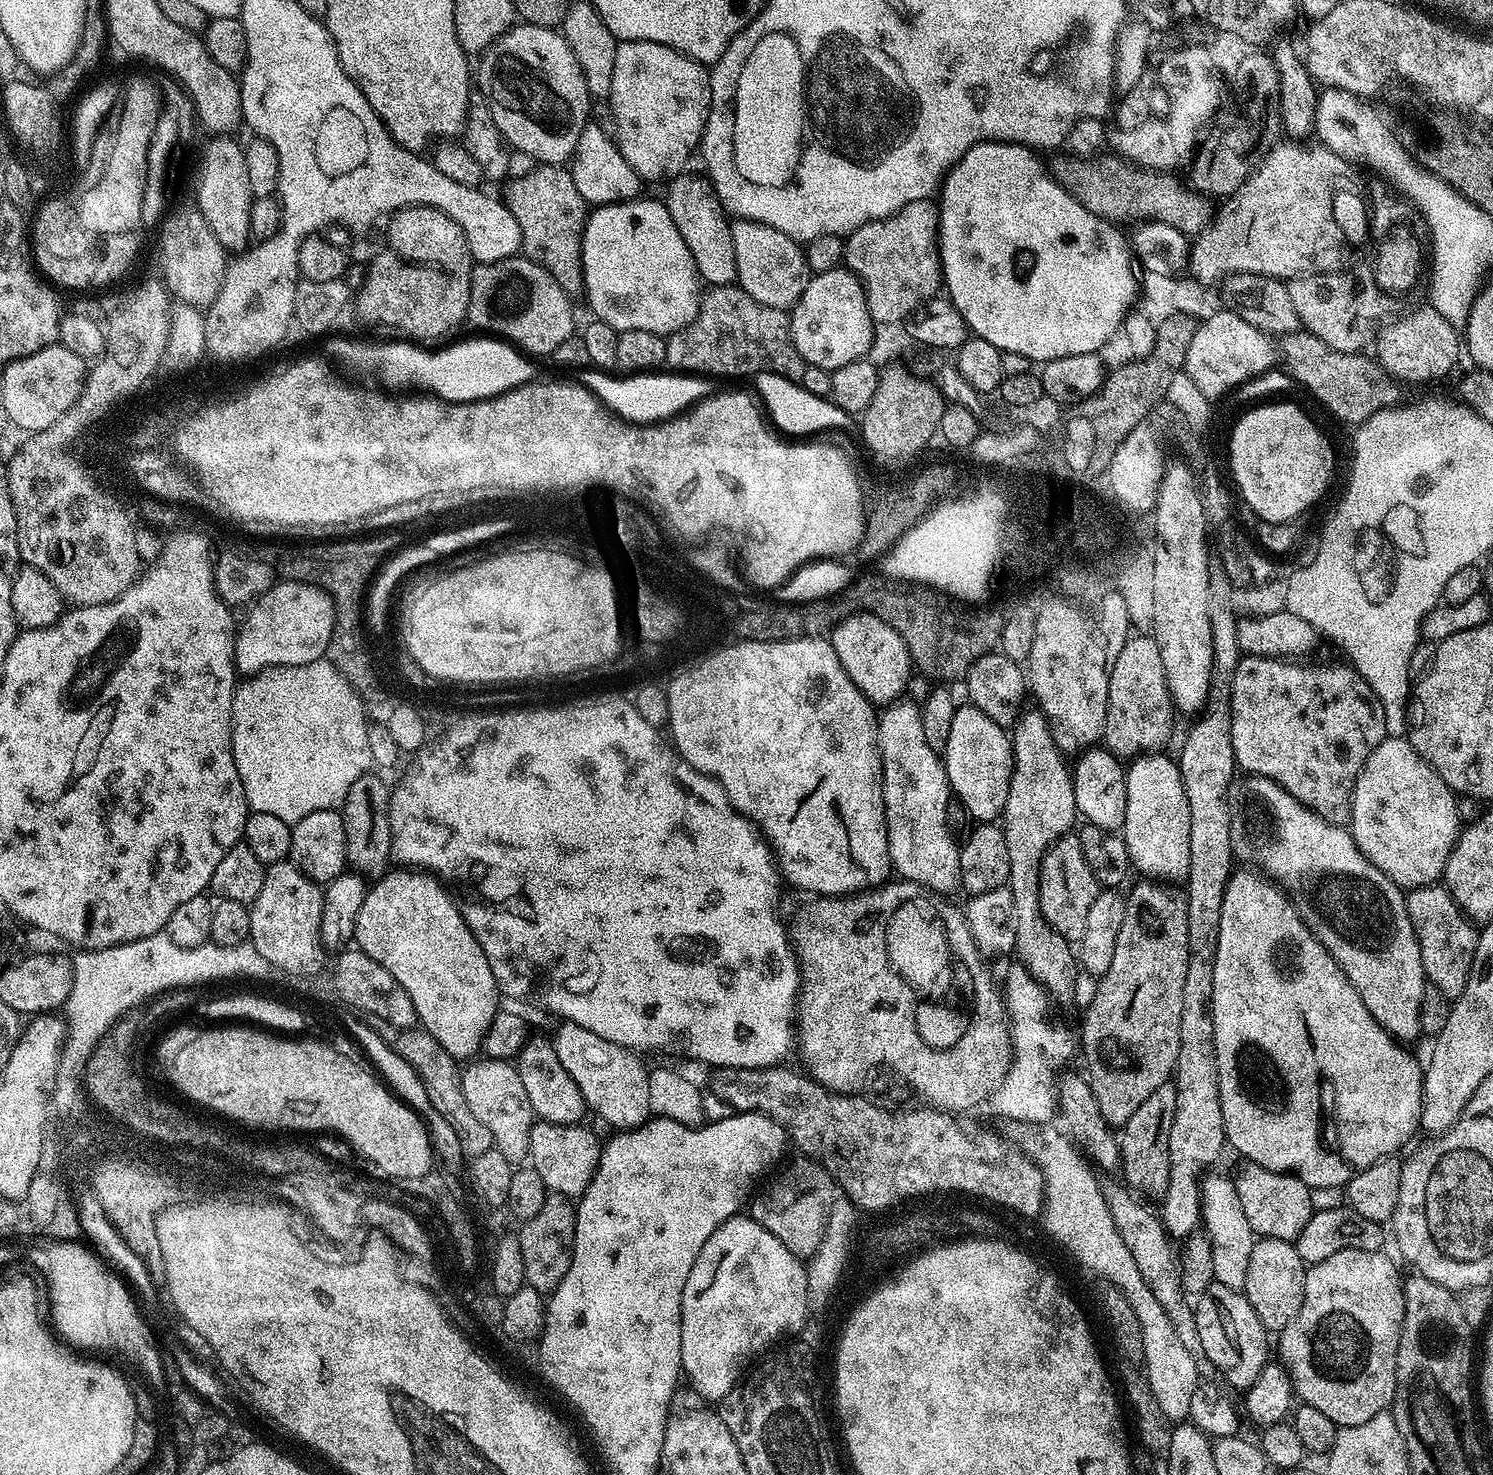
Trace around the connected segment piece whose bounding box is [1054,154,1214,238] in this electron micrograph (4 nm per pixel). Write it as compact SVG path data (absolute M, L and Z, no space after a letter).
M1116 154L1107 156L1097 160L1071 158L1054 168L1060 185L1098 218L1111 220L1117 226L1124 226L1127 220L1157 220L1166 222L1166 226L1174 226L1174 230L1189 238L1199 236L1200 231L1210 223L1214 215L1214 208L1208 205L1211 203L1203 195L1195 194L1187 187L1184 189L1174 177L1167 176L1167 171L1137 166Z

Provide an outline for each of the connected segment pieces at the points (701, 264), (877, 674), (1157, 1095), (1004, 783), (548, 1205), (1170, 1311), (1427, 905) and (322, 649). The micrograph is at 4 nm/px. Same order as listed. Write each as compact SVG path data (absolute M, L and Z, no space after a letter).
M681 174L667 181L668 197L666 203L682 242L690 246L694 258L696 274L708 286L728 286L736 280L736 263L734 262L734 242L730 238L730 220L726 209L720 202L715 188L703 175L688 176Z
M857 611L840 621L830 633L830 643L838 654L846 674L862 690L873 705L886 706L905 695L908 679L913 675L914 665L906 642L882 618L869 612Z
M1169 1082L1158 1086L1136 1113L1130 1117L1130 1122L1122 1126L1119 1133L1120 1168L1128 1179L1127 1187L1148 1196L1162 1198L1170 1182L1170 1126L1174 1126L1174 1110L1176 1109L1176 1085Z
M970 702L961 703L954 714L942 759L951 795L957 801L960 799L961 806L973 816L973 821L995 821L1006 806L1012 777L1012 741L1005 728Z
M549 1194L546 1202L542 1202L542 1210L538 1210L534 1218L523 1221L519 1227L525 1285L542 1294L551 1294L560 1285L562 1278L566 1278L566 1270L570 1268L572 1261L576 1233L576 1210L573 1201L566 1196Z
M1127 1189L1109 1191L1106 1194L1109 1210L1114 1218L1114 1224L1119 1229L1119 1233L1126 1242L1130 1252L1136 1259L1138 1269L1145 1277L1147 1284L1157 1296L1158 1301L1162 1304L1166 1315L1174 1324L1174 1331L1179 1337L1179 1341L1186 1346L1186 1350L1190 1352L1196 1359L1197 1374L1199 1379L1206 1382L1212 1382L1217 1379L1219 1372L1209 1359L1204 1356L1201 1349L1201 1338L1199 1337L1197 1328L1197 1318L1193 1305L1187 1302L1187 1295L1183 1289L1183 1277L1176 1259L1172 1254L1172 1248L1169 1243L1170 1237L1165 1231L1163 1221L1156 1217L1140 1203L1136 1202Z
M1443 886L1413 888L1407 893L1404 905L1418 942L1425 981L1438 986L1438 990L1454 1002L1462 990L1466 990L1466 982L1470 978L1476 953L1477 925L1464 915L1454 897Z
M276 582L247 611L248 617L245 618L244 625L242 623L239 625L236 634L237 673L251 678L272 667L292 667L312 663L327 653L332 628L336 624L336 611L323 588L317 588L315 584L307 582Z

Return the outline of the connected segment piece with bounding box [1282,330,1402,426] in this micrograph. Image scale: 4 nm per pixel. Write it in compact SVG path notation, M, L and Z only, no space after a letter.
M1301 330L1290 336L1283 337L1282 340L1282 358L1288 362L1287 371L1290 373L1293 381L1297 385L1304 387L1330 415L1336 420L1341 420L1344 424L1352 424L1351 426L1359 426L1367 422L1374 414L1378 414L1387 408L1397 407L1401 403L1400 388L1401 381L1397 380L1387 367L1375 364L1368 357L1368 354L1359 352L1339 352L1330 346L1326 346L1326 342L1318 339L1313 332Z

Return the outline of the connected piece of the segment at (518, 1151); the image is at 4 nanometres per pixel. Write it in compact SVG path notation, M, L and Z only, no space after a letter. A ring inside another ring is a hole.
M480 1058L472 1063L467 1065L469 1068L463 1069L460 1077L462 1094L466 1096L470 1114L474 1114L474 1118L478 1118L478 1122L482 1122L486 1130L490 1130L493 1145L500 1151L502 1158L506 1158L513 1166L527 1161L534 1113L515 1063L487 1058ZM476 1062L477 1064L472 1064Z

